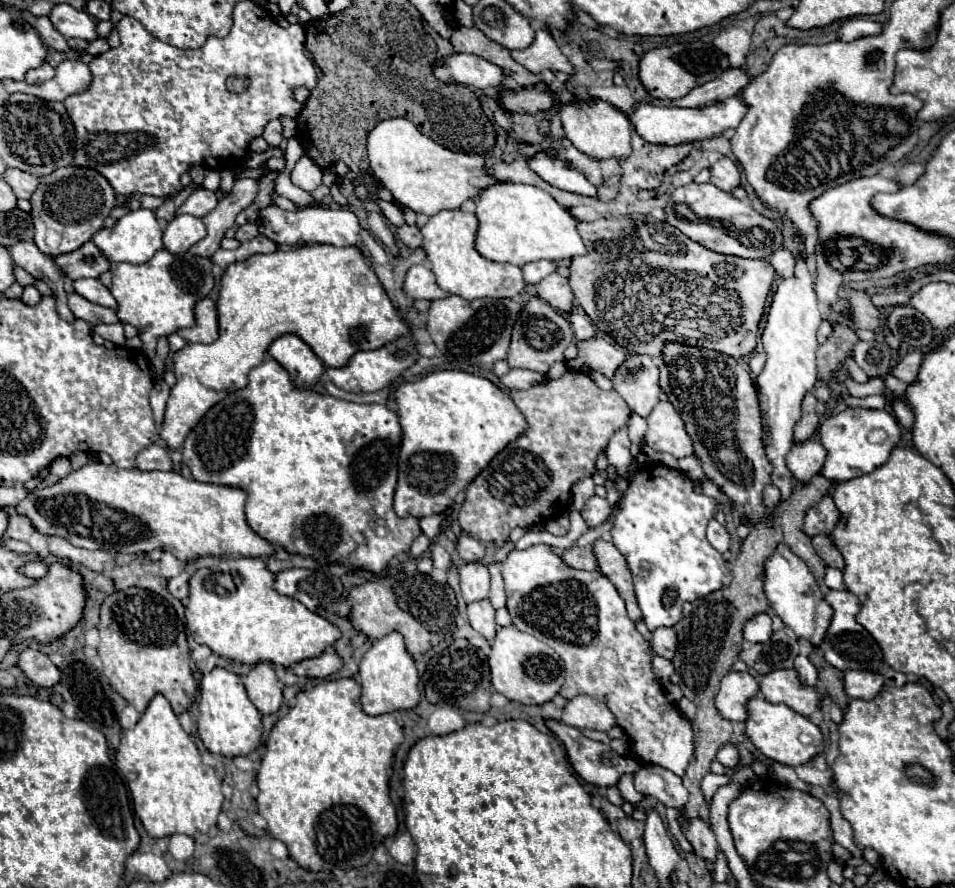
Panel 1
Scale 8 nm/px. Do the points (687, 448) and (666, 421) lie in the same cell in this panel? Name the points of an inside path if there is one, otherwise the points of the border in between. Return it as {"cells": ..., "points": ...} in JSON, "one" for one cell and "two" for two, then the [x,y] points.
{"cells":"one","points":[[676,437]]}

